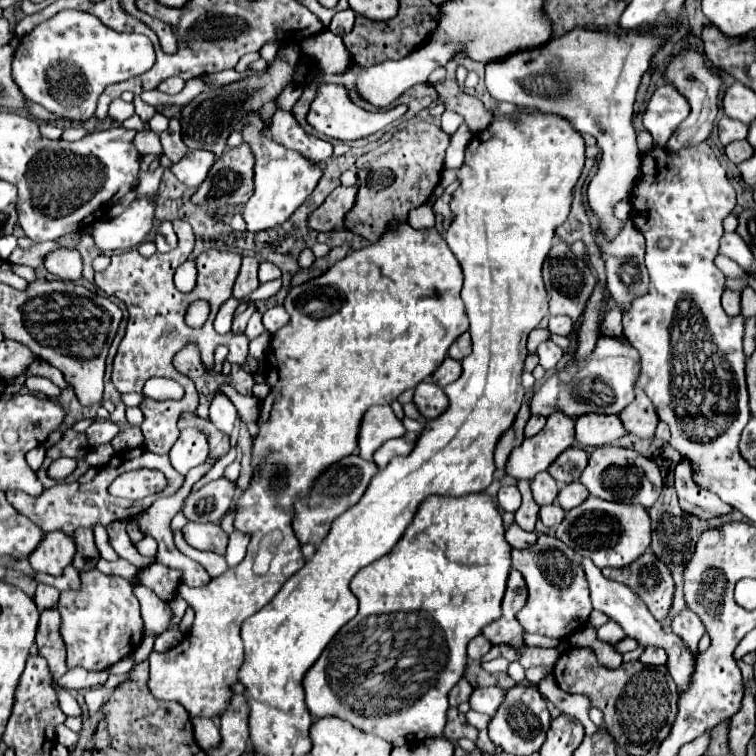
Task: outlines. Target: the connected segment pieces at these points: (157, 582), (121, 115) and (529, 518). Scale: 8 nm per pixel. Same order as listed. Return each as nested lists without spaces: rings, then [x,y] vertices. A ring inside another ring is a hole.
[[[152,563],[150,567],[142,569],[140,573],[140,579],[138,579],[142,585],[154,589],[154,593],[158,593],[160,599],[168,601],[174,597],[178,585],[180,585],[180,571],[176,569],[170,569],[162,563]]]
[[[114,99],[114,103],[110,103],[108,115],[110,115],[112,119],[116,119],[116,121],[122,123],[122,121],[128,119],[130,115],[134,115],[134,105],[132,105],[132,103],[126,103],[126,101],[122,101],[122,99]]]
[[[520,479],[516,481],[520,493],[522,493],[522,505],[520,509],[516,511],[516,523],[524,529],[524,531],[534,531],[534,523],[538,521],[538,505],[536,501],[532,499],[532,493],[530,493],[530,481],[526,479]]]

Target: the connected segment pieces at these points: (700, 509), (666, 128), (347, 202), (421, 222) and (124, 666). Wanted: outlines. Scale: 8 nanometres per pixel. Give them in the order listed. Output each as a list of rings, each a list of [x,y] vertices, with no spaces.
[[[682,457],[674,471],[674,483],[676,483],[676,493],[678,493],[682,511],[688,515],[694,515],[700,521],[732,513],[734,509],[730,505],[722,503],[722,499],[706,499],[706,491],[702,487],[698,487],[696,481],[692,479],[690,467],[692,467],[690,461]]]
[[[666,83],[654,91],[644,111],[644,127],[654,137],[656,147],[666,147],[666,141],[672,137],[676,127],[688,117],[690,105],[680,91]]]
[[[336,187],[328,199],[310,213],[308,217],[308,227],[314,229],[314,231],[322,231],[322,233],[328,233],[328,231],[334,231],[336,227],[340,227],[344,223],[344,217],[346,213],[354,207],[356,203],[356,193],[358,193],[358,187]]]
[[[422,205],[422,207],[412,209],[410,211],[410,217],[408,217],[408,225],[414,227],[414,229],[434,227],[434,209],[428,207],[428,205]]]
[[[133,655],[127,656],[117,662],[116,664],[109,667],[107,670],[112,675],[120,675],[129,672],[134,665]]]

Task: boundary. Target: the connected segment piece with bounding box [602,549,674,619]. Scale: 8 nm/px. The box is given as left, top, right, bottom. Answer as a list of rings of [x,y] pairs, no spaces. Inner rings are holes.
[[[648,549],[640,559],[622,569],[602,569],[604,577],[626,583],[640,595],[656,619],[664,619],[672,605],[674,581],[668,567]]]

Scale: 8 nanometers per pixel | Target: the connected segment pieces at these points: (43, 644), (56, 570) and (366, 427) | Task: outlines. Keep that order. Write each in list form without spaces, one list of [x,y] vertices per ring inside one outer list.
[[[58,609],[42,611],[38,633],[36,633],[36,645],[38,645],[38,653],[42,657],[46,657],[52,677],[60,679],[68,671],[68,667],[66,667],[64,641],[60,637],[60,613],[58,613]]]
[[[56,531],[46,533],[46,539],[42,539],[42,547],[38,547],[38,551],[34,551],[34,555],[28,557],[28,561],[32,569],[38,573],[62,575],[64,567],[72,565],[74,553],[76,553],[74,541],[62,531]]]
[[[372,407],[360,427],[360,437],[358,437],[358,455],[362,459],[370,461],[374,451],[386,443],[388,439],[402,437],[406,433],[402,421],[392,413],[392,409],[386,407]]]

